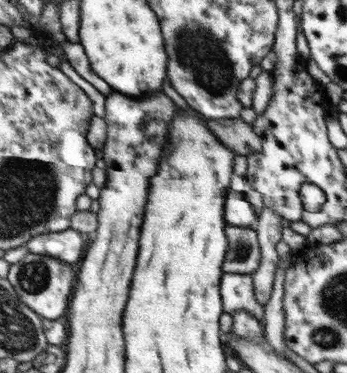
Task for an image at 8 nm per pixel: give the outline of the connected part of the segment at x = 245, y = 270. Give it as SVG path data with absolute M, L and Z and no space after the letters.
M229 226L228 255L224 262L224 272L251 275L259 267L261 251L255 228Z

